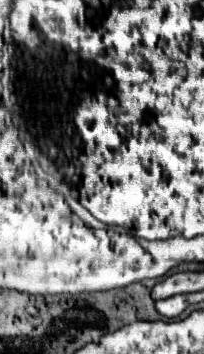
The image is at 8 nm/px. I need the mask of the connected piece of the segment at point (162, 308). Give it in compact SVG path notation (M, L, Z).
M176 295L176 297L170 297L170 299L162 299L162 301L156 301L156 309L160 315L164 317L178 317L184 309L188 307L188 301L186 301L186 295Z

